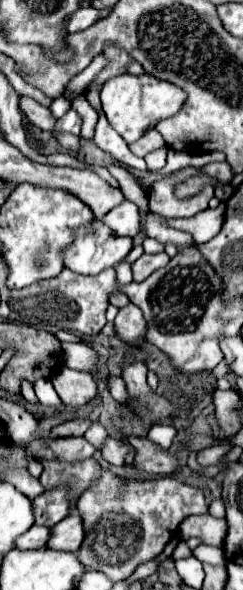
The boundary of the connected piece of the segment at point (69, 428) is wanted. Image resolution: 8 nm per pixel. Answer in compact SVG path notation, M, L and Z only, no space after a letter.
M89 418L67 421L51 430L52 438L83 436L92 422Z

